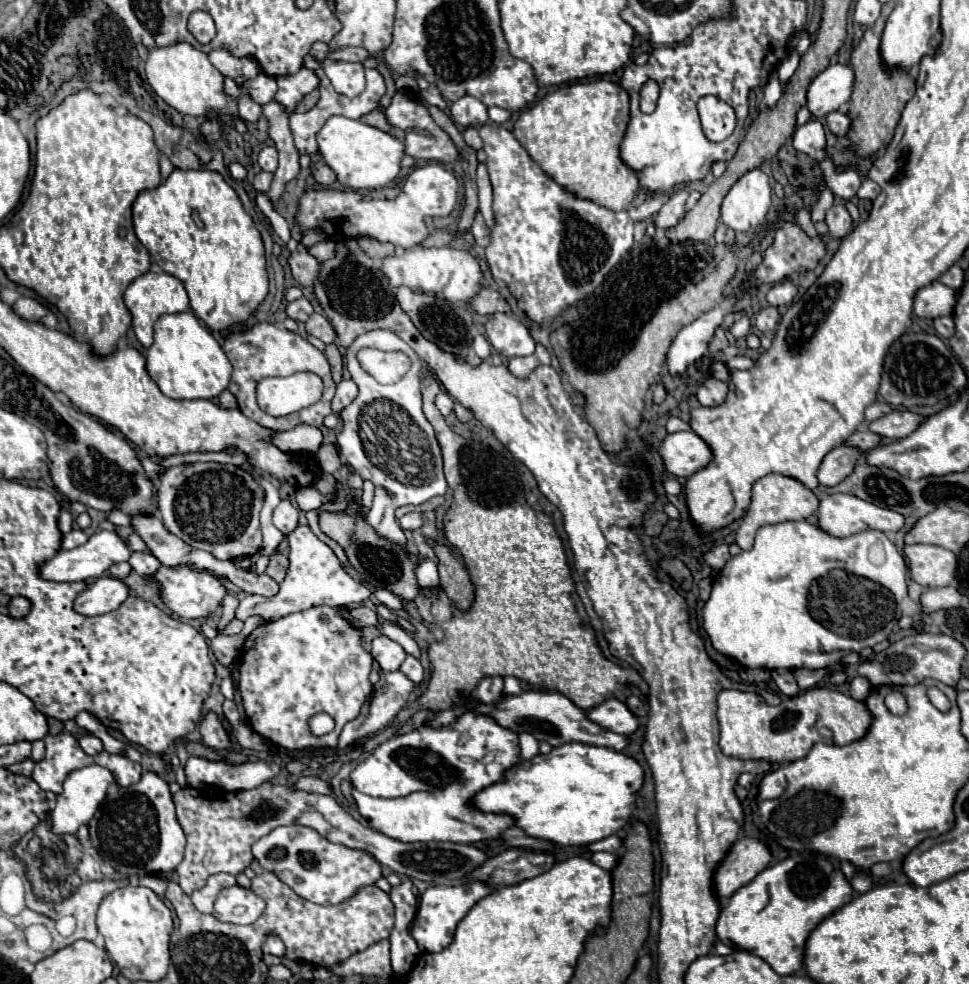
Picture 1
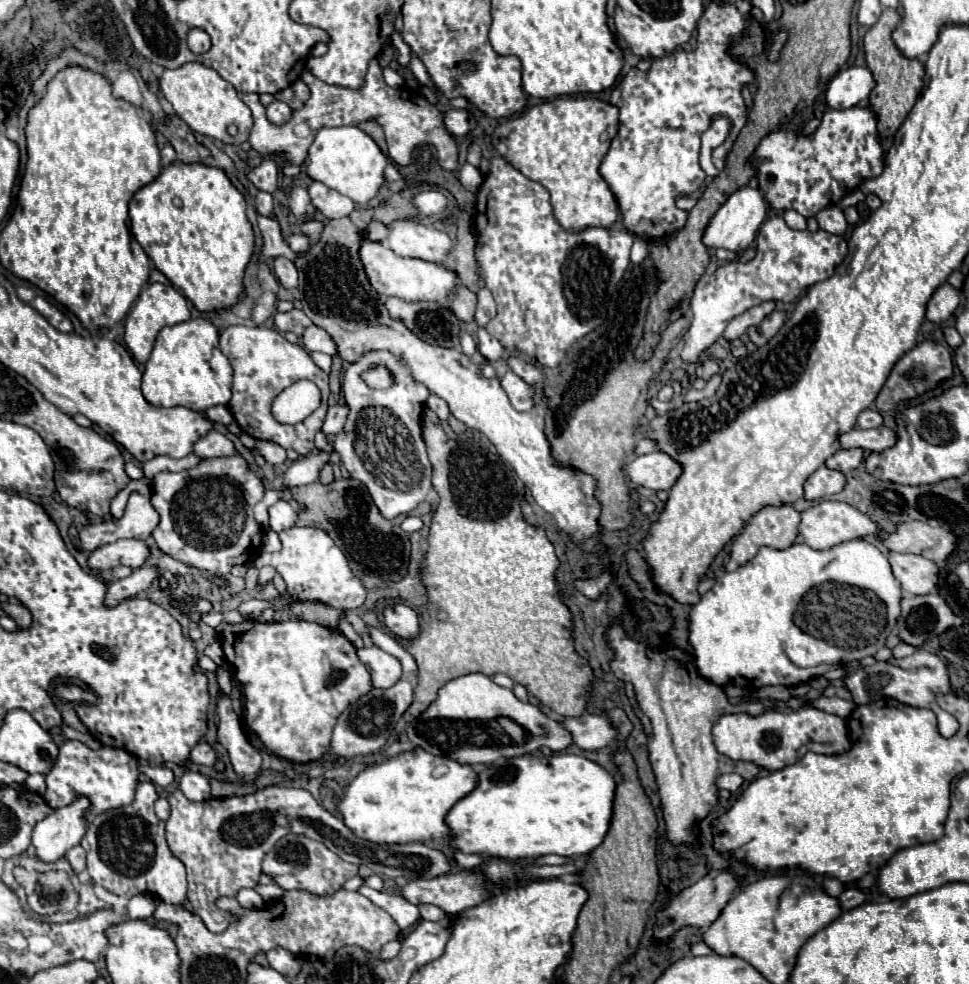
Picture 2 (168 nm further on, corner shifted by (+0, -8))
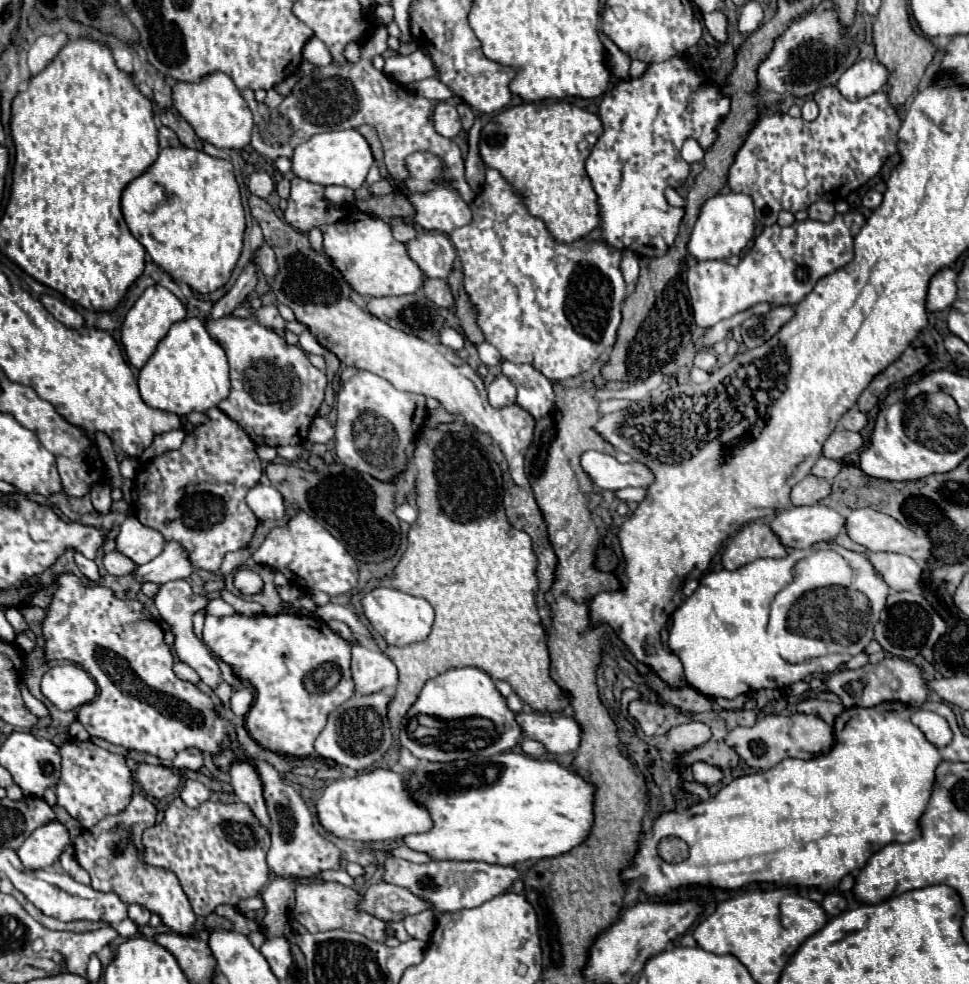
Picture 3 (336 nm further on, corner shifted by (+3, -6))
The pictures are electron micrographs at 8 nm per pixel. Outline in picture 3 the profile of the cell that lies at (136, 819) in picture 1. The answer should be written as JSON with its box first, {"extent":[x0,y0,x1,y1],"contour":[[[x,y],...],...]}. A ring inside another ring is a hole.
{"extent":[75,794,197,936],"contour":[[[135,794],[131,804],[121,814],[105,816],[99,824],[89,830],[83,830],[75,838],[75,858],[79,866],[89,872],[95,890],[115,892],[125,904],[139,904],[151,914],[161,916],[163,924],[171,932],[177,932],[179,936],[189,936],[195,930],[197,916],[189,900],[185,898],[177,876],[169,874],[169,870],[157,870],[155,866],[145,864],[141,858],[141,834],[145,828],[155,824],[155,814],[157,812],[151,800],[145,794]]]}

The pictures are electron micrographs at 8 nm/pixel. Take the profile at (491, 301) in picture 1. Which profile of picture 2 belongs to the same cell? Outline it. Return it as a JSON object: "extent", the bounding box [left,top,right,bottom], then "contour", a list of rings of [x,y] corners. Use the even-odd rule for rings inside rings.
{"extent":[452,284,478,322],"contour":[[[458,284],[456,286],[456,292],[454,292],[454,300],[452,300],[452,310],[454,314],[464,320],[464,322],[472,322],[474,320],[474,312],[476,312],[476,302],[478,302],[478,296],[468,290],[466,286]]]}

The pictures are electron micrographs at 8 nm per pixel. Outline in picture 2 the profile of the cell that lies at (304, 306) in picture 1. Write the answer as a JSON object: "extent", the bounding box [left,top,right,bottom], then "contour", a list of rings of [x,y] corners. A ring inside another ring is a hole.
{"extent":[274,308,312,336],"contour":[[[294,308],[294,310],[290,310],[290,312],[278,312],[276,316],[274,316],[274,326],[280,330],[280,332],[294,332],[296,336],[302,336],[302,332],[304,332],[304,328],[308,328],[312,322],[310,322],[310,318],[302,312],[302,310],[298,310],[298,308]]]}

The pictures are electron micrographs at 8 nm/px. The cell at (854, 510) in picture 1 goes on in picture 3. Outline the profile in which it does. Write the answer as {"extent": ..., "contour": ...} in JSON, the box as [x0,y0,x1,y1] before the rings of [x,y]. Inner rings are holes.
{"extent":[769,504,845,548],"contour":[[[813,504],[813,506],[799,506],[799,508],[787,508],[781,510],[771,522],[769,522],[771,530],[775,532],[775,536],[779,538],[779,542],[785,548],[811,548],[817,542],[827,542],[831,538],[835,538],[843,526],[845,526],[845,518],[835,512],[833,508],[821,506],[821,504]]]}

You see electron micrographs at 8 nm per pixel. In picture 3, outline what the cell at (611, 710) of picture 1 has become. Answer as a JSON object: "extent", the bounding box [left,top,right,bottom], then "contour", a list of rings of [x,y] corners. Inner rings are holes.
{"extent":[515,712,581,754],"contour":[[[521,712],[515,716],[515,722],[519,724],[523,738],[541,742],[551,754],[575,752],[581,740],[581,728],[573,718],[567,716]]]}

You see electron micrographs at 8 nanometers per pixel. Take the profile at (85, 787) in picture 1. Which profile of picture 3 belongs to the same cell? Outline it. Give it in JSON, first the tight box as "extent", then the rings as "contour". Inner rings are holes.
{"extent":[17,822,69,870],"contour":[[[51,822],[37,828],[17,850],[21,864],[27,870],[41,870],[51,866],[65,846],[69,844],[69,832],[61,822]]]}

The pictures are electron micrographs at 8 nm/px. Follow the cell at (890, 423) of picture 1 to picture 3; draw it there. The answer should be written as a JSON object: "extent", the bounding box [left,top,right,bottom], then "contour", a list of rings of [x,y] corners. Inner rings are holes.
{"extent":[823,430,865,460],"contour":[[[833,430],[831,436],[823,444],[823,456],[831,460],[843,460],[855,450],[861,450],[865,446],[865,440],[859,432],[849,432],[849,430]]]}

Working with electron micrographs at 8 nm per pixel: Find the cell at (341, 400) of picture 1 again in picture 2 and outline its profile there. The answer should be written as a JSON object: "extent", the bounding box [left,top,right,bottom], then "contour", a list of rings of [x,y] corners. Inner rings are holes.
{"extent":[322,404,350,436],"contour":[[[334,404],[334,406],[330,406],[328,414],[326,414],[326,420],[322,424],[322,432],[326,432],[328,436],[334,436],[334,434],[342,432],[344,422],[348,418],[348,412],[350,412],[350,408],[346,404]]]}

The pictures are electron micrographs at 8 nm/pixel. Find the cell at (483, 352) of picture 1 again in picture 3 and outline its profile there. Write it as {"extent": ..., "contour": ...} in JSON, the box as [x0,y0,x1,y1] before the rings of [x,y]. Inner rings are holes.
{"extent":[439,328,465,350],"contour":[[[443,328],[443,330],[439,330],[439,342],[441,342],[443,346],[447,346],[447,348],[453,348],[453,350],[459,350],[459,348],[465,346],[463,336],[461,336],[457,330],[453,330],[453,328]]]}

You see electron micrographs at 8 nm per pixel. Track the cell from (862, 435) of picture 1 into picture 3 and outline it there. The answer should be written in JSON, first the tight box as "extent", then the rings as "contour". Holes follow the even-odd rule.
{"extent":[811,458,841,480],"contour":[[[819,458],[811,470],[813,476],[819,476],[819,478],[825,478],[825,480],[833,480],[841,470],[841,462],[833,462],[829,458]]]}

